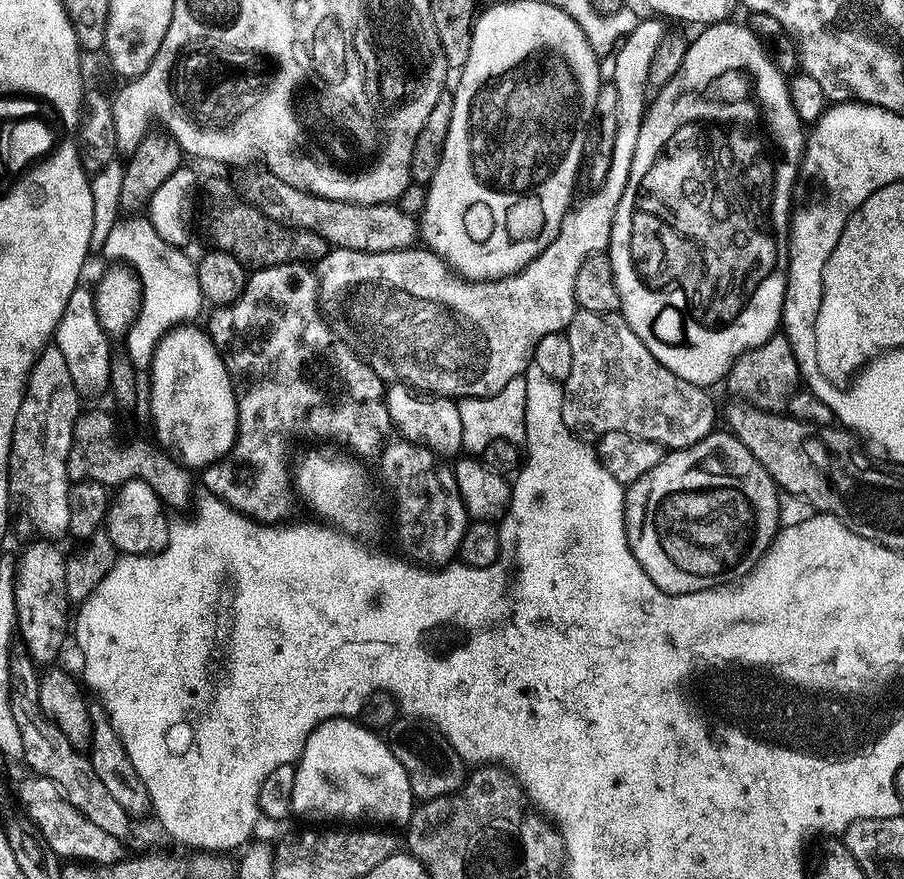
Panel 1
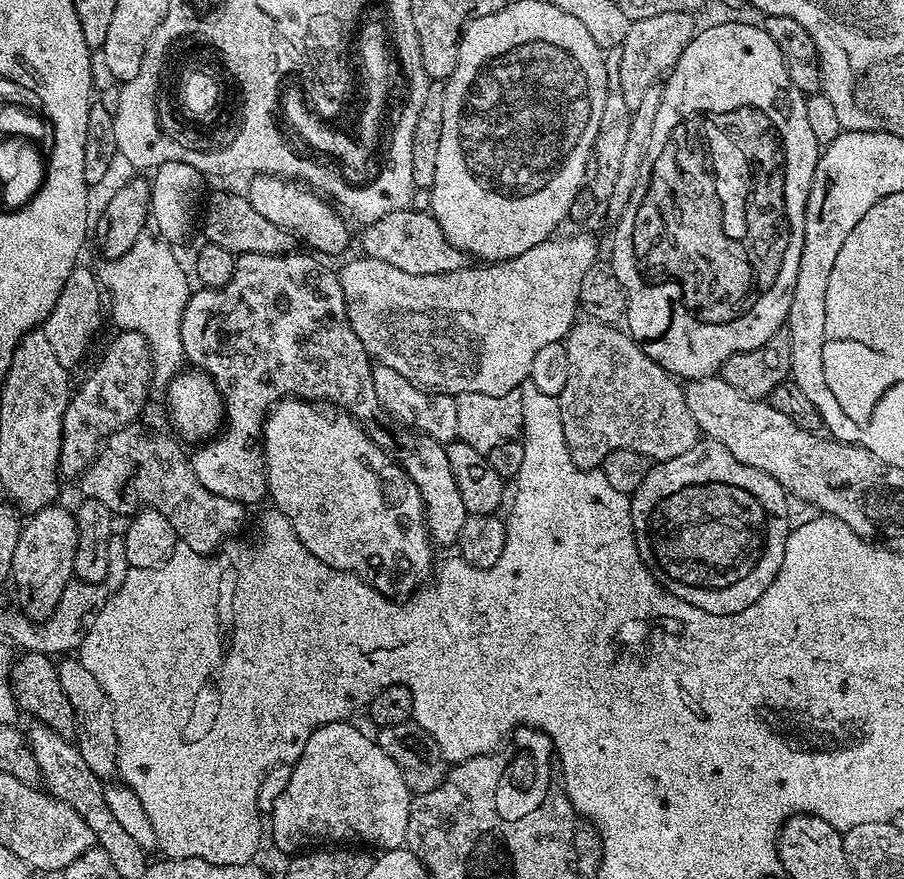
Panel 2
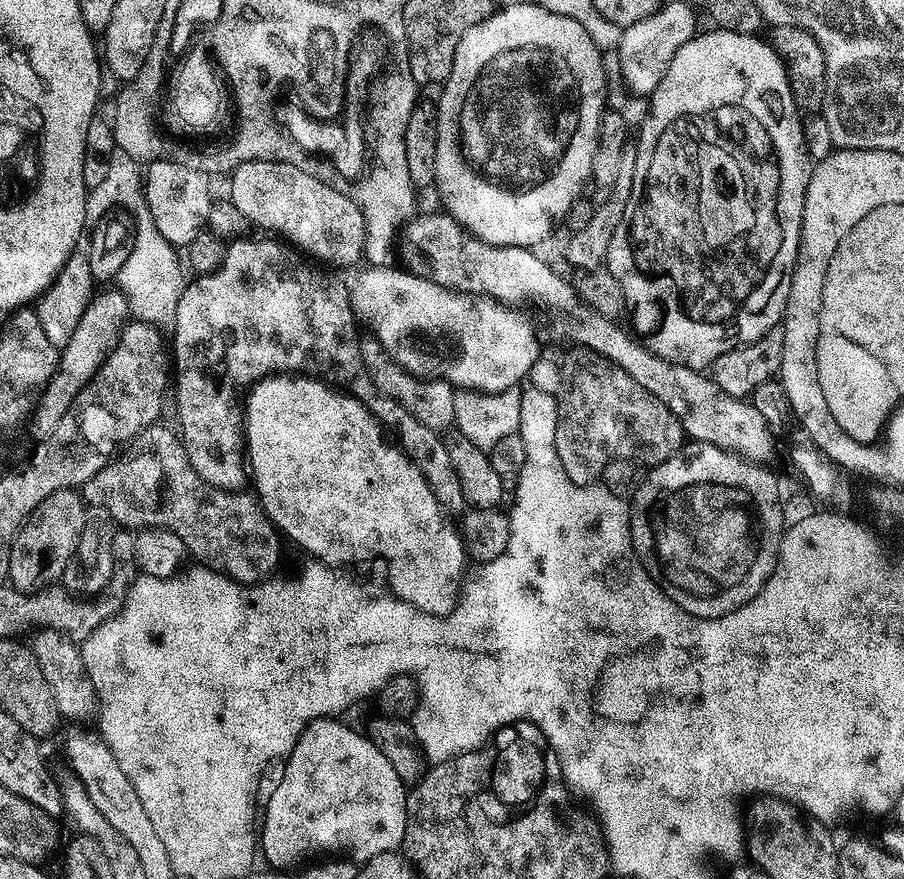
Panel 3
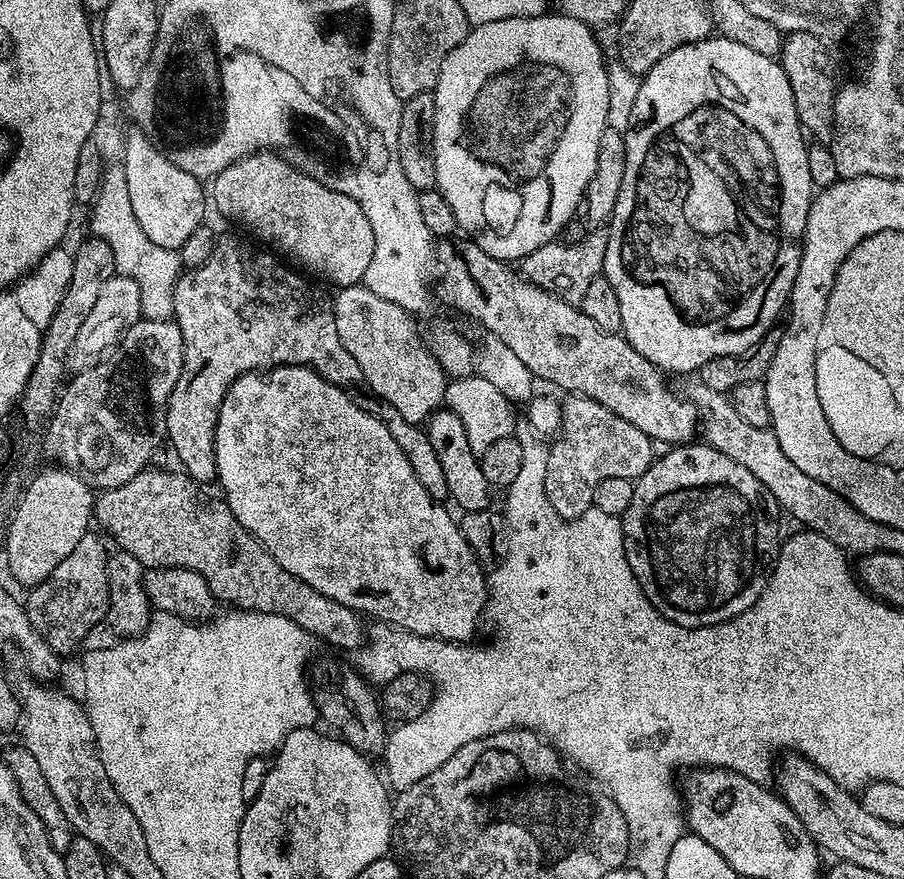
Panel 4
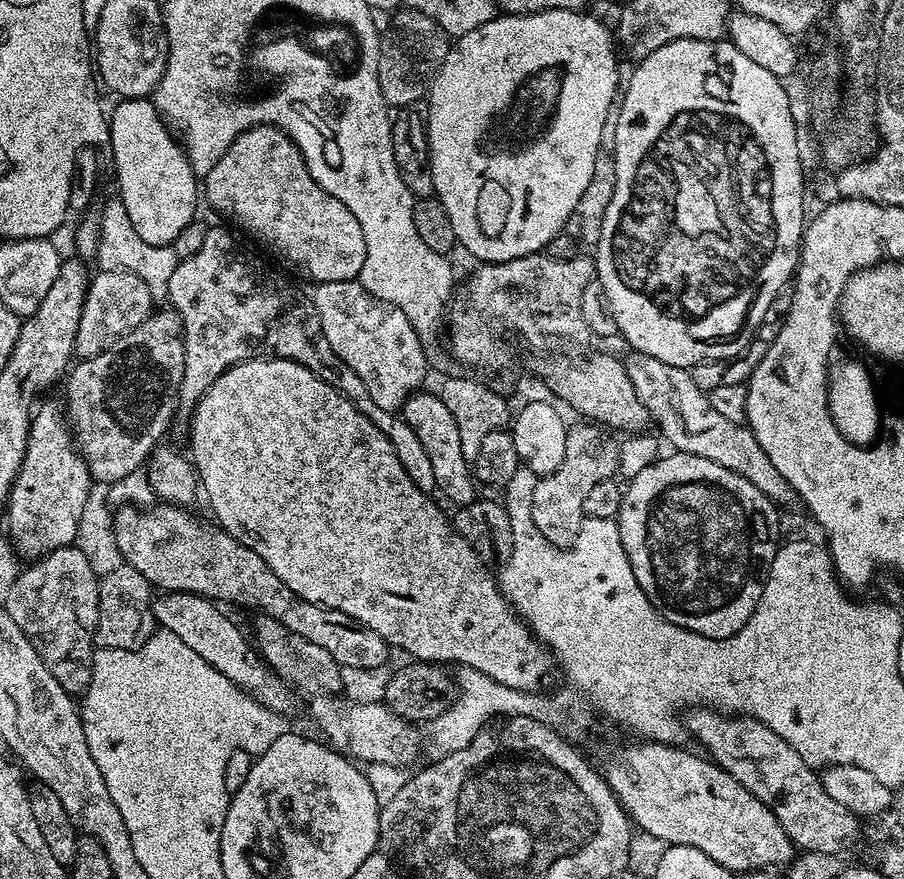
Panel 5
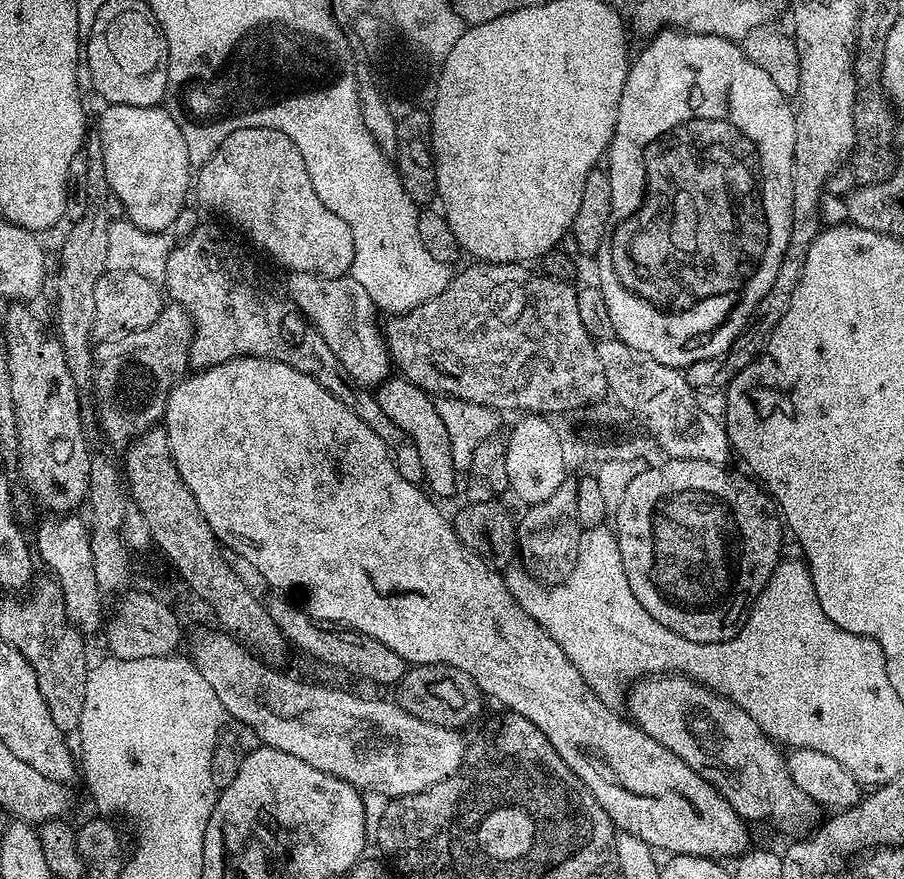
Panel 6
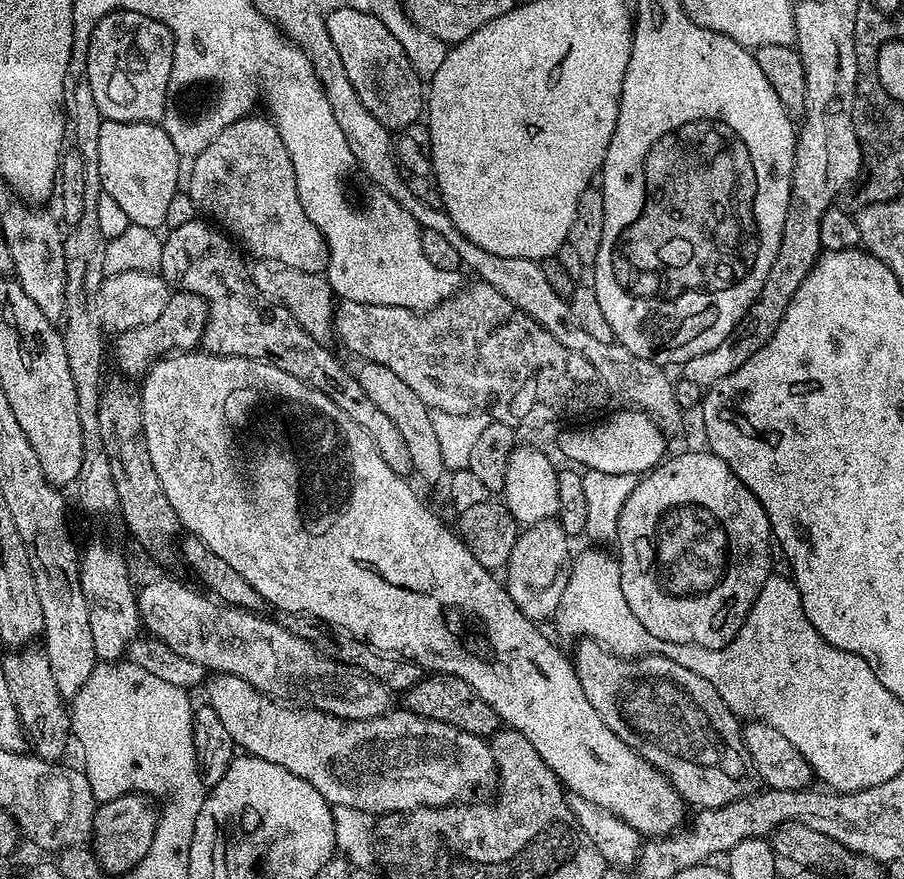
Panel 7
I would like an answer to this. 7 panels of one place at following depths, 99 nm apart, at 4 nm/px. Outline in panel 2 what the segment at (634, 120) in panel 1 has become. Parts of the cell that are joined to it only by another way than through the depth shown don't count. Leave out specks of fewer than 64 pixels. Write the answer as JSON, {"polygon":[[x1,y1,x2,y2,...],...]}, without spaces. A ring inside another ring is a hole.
{"polygon":[[671,12,633,23,630,34,626,34,624,43,618,49,620,55,618,87,622,98,626,98,628,108,637,108,642,103,646,90,650,90,650,86,654,86,661,77,676,67,682,50,686,50,686,46,698,31,696,18,691,12]]}

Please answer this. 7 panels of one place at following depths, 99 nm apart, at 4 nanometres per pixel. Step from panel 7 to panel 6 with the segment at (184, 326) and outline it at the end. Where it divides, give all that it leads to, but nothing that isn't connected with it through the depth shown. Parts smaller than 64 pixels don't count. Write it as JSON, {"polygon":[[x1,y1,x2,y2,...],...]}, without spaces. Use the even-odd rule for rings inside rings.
{"polygon":[[165,303,164,308,154,318,150,326,142,330,125,332,111,340,102,340,94,348,94,371,92,373,91,391,96,391,94,411,98,428,112,444,127,445,142,433,155,429,163,421,164,407,172,387,189,371,188,351,192,341,192,318,181,304]]}

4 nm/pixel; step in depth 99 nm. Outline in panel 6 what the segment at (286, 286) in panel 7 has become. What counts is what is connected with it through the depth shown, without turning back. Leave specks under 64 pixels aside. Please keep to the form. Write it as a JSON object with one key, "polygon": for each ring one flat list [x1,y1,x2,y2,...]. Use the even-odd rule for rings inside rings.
{"polygon":[[293,272,287,278,287,295,316,332,322,334,322,342,334,350,334,358,342,362,352,383,359,384,365,390,372,390,389,379,388,346,381,325,376,325,378,306,351,275,316,276,312,272]]}

